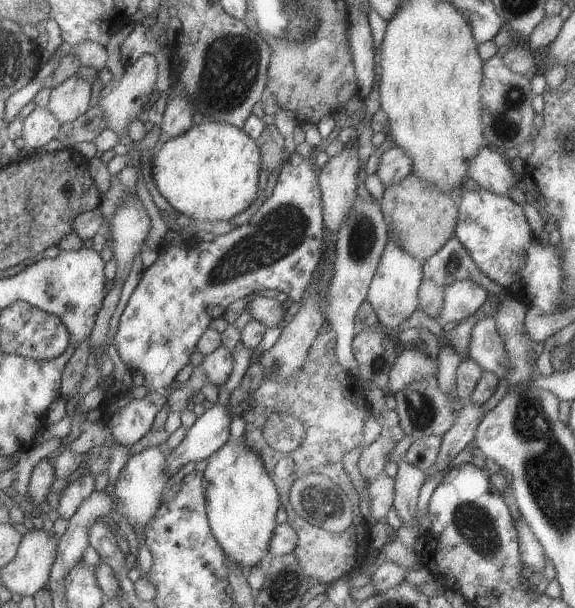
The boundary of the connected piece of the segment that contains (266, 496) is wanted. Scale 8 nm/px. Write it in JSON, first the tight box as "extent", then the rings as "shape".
{"extent":[202,439,279,571],"shape":[[[230,439],[217,448],[208,458],[207,467],[202,472],[202,488],[205,496],[206,518],[209,529],[227,560],[239,564],[245,571],[258,566],[259,560],[267,554],[269,540],[275,528],[275,513],[279,508],[277,490],[271,478],[265,472],[259,454],[253,448],[247,448],[240,439]]]}

